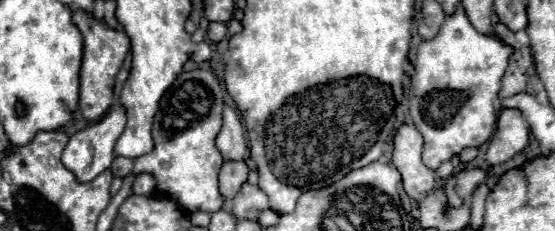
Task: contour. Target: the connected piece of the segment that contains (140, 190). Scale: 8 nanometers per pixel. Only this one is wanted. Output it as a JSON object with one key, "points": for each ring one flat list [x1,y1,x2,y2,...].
{"points":[[140,173,134,177,134,183,132,183,132,191,136,195,146,195,146,193,152,193,156,189,156,181,152,175,148,173]]}

